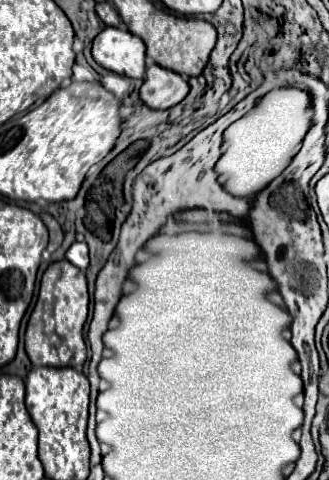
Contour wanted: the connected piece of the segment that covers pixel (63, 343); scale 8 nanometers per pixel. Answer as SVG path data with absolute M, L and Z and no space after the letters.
M67 259L51 263L43 273L39 299L29 317L25 333L25 351L33 367L81 367L87 359L87 345L83 337L83 325L89 313L87 277L81 269L75 269Z

